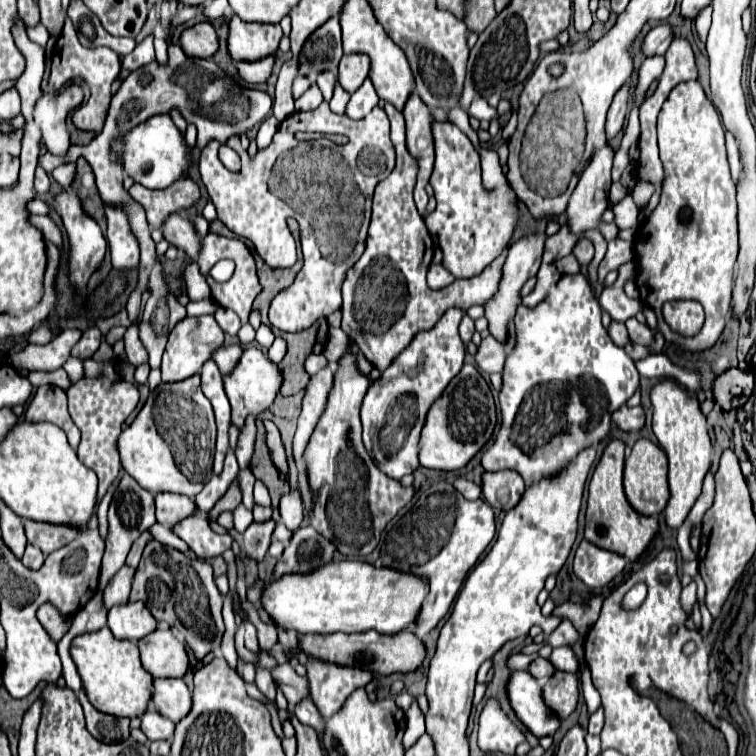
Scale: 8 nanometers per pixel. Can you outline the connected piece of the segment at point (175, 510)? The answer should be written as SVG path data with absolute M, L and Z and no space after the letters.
M157 493L155 505L157 505L157 521L169 529L173 529L185 517L193 517L197 513L195 501L177 493Z

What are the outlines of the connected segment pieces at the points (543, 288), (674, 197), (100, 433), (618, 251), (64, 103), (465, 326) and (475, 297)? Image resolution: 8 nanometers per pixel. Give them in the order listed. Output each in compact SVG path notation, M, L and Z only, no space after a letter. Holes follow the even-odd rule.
M539 269L539 273L537 273L537 285L531 291L531 295L523 299L523 305L525 307L535 307L549 293L551 285L559 281L559 277L561 277L561 273L557 269Z
M699 81L679 83L659 113L657 121L659 133L659 155L665 169L665 177L661 183L661 201L651 213L651 217L637 229L635 253L639 257L637 265L637 287L641 293L641 301L651 305L659 319L659 329L667 341L673 341L689 351L701 351L711 347L727 319L731 317L731 291L735 281L735 261L739 253L739 231L737 231L737 201L735 201L735 185L729 175L727 151L725 151L725 129L721 123L721 115L717 115L715 105L707 99ZM681 211L689 211L689 219L681 221ZM677 299L693 299L699 301L705 309L705 323L701 331L693 337L683 337L675 333L663 319L661 307L665 301Z
M81 379L75 385L67 389L69 397L69 413L75 425L81 429L81 443L77 449L77 455L83 465L93 469L99 477L99 499L105 495L109 485L117 479L119 473L119 449L117 449L117 439L121 435L121 425L125 419L131 415L139 401L139 391L133 383L119 381L113 387L105 387L101 379Z
M621 239L609 241L607 255L605 255L605 259L601 261L601 265L598 267L598 278L605 278L605 274L609 273L609 271L619 269L625 261L631 261L631 259L633 259L633 243L621 241Z
M75 83L65 85L61 89L51 89L45 93L33 111L33 119L43 133L43 141L51 155L67 155L71 141L69 141L69 127L67 119L77 105L83 103L83 89Z
M466 314L459 325L459 334L464 344L468 344L472 340L474 332L474 321Z
M385 103L385 113L391 121L391 141L397 151L397 165L391 175L375 187L367 249L347 271L341 307L341 329L347 331L349 339L357 343L359 351L379 371L385 371L391 365L395 355L399 355L411 343L419 329L431 329L449 307L469 309L471 305L485 305L491 301L499 291L505 265L505 255L501 255L497 261L493 261L493 265L489 265L489 269L473 279L456 279L455 283L439 291L433 291L427 285L427 269L433 259L433 239L413 203L419 165L405 145L403 113L391 103Z

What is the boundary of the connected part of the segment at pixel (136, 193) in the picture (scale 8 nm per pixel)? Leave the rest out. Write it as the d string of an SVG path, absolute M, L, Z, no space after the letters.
M191 177L177 181L177 185L171 185L169 189L147 189L141 183L135 183L129 193L145 207L147 221L160 228L171 213L189 209L201 199L201 189Z

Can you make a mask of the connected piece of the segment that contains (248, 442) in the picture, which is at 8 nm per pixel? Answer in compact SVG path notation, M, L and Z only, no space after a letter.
M247 425L239 433L239 443L237 443L237 449L235 449L235 455L237 455L237 461L239 461L241 469L245 469L247 463L251 461L253 449L255 449L255 437L251 437L251 429Z

